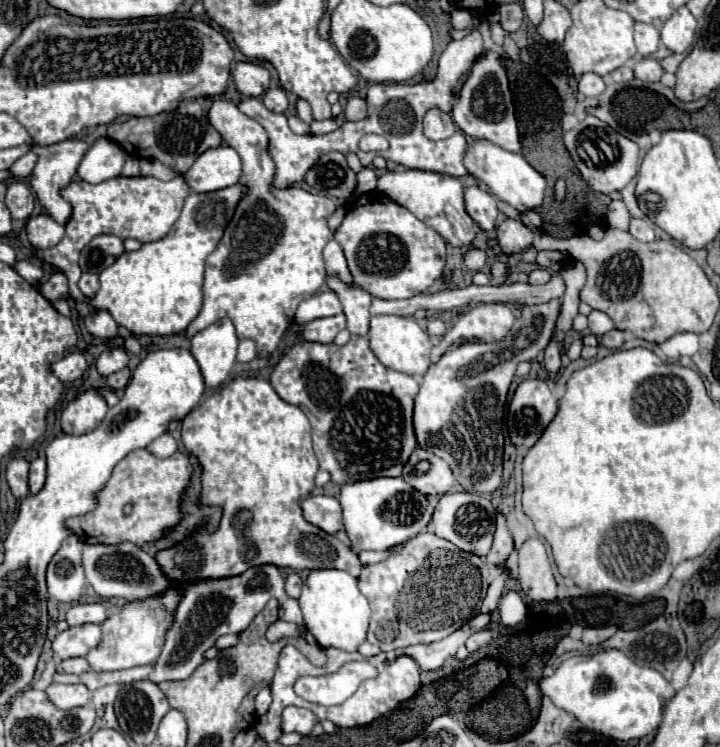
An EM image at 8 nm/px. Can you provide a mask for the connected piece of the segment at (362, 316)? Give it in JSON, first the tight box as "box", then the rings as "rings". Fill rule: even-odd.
{"box":[327,276,373,336],"rings":[[[329,276],[327,278],[329,288],[339,296],[341,304],[343,304],[343,314],[347,318],[347,330],[351,334],[361,334],[365,336],[369,332],[369,306],[373,296],[369,292],[365,292],[359,286],[347,286],[343,284],[339,278]]]}

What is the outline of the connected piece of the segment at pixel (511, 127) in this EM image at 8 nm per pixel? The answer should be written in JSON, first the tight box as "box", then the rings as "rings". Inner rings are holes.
{"box":[451,12,521,152],"rings":[[[473,12],[473,26],[483,34],[485,54],[473,64],[469,76],[465,78],[465,82],[459,90],[457,104],[451,112],[453,120],[471,138],[485,138],[509,152],[521,152],[519,130],[517,130],[517,120],[515,120],[515,106],[513,106],[511,90],[509,90],[507,70],[503,66],[503,60],[507,60],[507,54],[505,54],[503,46],[497,46],[491,40],[487,18],[477,16],[477,12]]]}

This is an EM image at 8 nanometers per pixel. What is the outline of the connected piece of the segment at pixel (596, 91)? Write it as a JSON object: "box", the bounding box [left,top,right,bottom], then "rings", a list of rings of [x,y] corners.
{"box":[579,74,605,96],"rings":[[[583,74],[579,80],[579,92],[583,96],[599,96],[605,90],[605,82],[597,74]]]}

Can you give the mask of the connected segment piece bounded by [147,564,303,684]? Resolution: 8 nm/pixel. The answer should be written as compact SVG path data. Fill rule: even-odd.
M271 564L249 568L241 576L233 576L229 580L201 580L201 584L187 584L185 596L177 608L177 620L173 628L169 628L163 652L155 660L153 670L147 678L155 684L161 684L165 680L189 678L195 672L195 668L203 664L205 652L215 646L219 636L243 632L271 598L277 598L281 604L281 620L295 624L303 622L299 602L287 596L285 580L281 578L279 570Z

